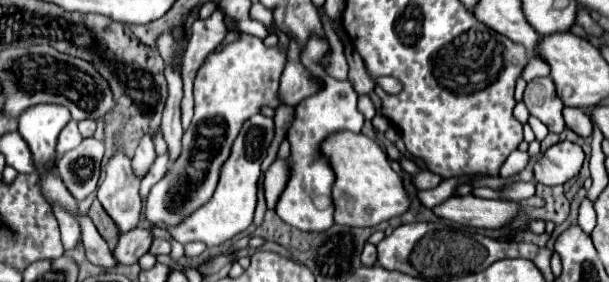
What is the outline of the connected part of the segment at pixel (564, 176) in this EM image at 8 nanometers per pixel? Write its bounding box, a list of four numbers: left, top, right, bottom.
[534,142,584,186]

